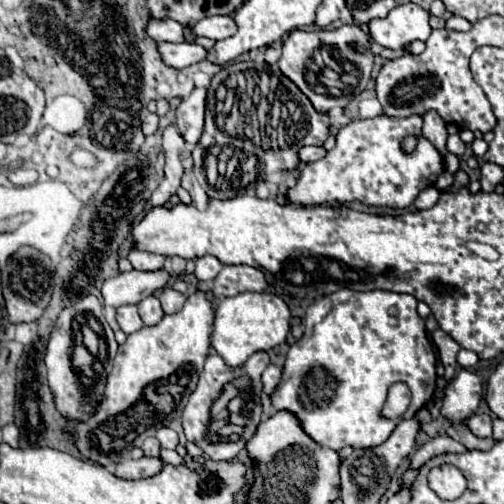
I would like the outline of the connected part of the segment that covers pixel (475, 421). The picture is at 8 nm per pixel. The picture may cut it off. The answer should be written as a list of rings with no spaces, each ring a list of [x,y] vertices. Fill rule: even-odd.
[[[473,414],[467,420],[469,430],[477,436],[477,438],[487,438],[491,436],[491,418],[487,414]]]

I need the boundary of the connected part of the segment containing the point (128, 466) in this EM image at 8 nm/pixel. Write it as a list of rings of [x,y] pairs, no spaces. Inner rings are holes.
[[[143,456],[139,460],[123,460],[123,462],[119,462],[117,468],[115,468],[115,476],[125,478],[125,480],[139,480],[139,478],[155,476],[161,468],[163,468],[163,462],[159,458]]]

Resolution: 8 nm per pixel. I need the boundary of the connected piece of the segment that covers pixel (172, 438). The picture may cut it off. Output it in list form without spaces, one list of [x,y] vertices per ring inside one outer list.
[[[161,428],[161,430],[157,432],[157,438],[159,438],[159,442],[161,442],[161,448],[175,450],[175,446],[177,446],[177,434],[175,434],[175,430],[171,430],[171,428]]]

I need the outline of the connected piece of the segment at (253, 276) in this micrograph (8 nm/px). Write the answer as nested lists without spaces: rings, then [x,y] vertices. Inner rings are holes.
[[[223,266],[223,270],[213,280],[211,292],[215,294],[215,298],[225,298],[241,292],[263,292],[265,288],[267,288],[267,282],[259,268]]]

